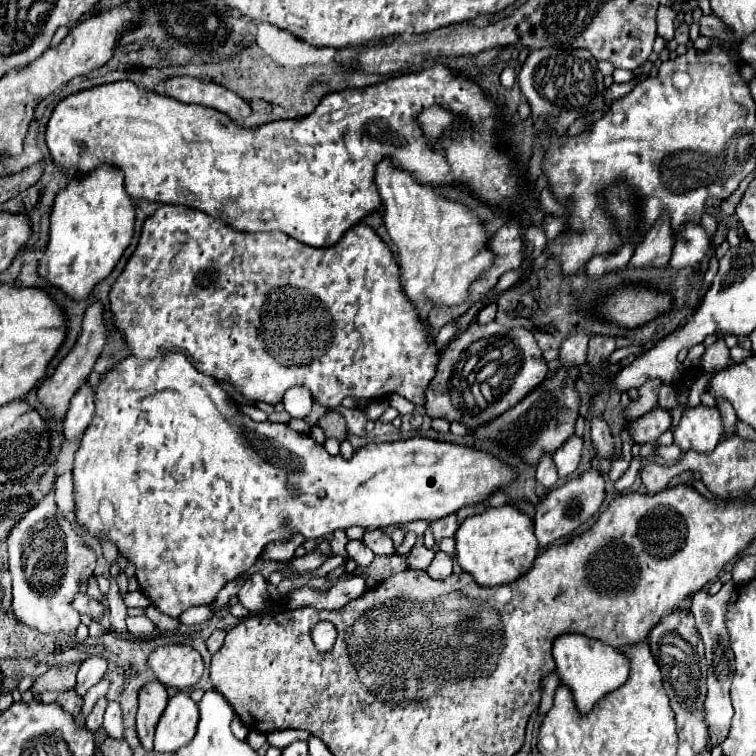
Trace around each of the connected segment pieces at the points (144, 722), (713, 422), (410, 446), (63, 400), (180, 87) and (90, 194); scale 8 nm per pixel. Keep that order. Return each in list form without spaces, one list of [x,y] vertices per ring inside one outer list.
[[[149,681],[141,687],[139,693],[139,711],[137,711],[137,733],[147,751],[153,749],[153,735],[159,717],[167,707],[167,687],[159,681]]]
[[[699,405],[687,409],[681,417],[679,427],[675,429],[675,445],[683,453],[697,451],[697,453],[711,453],[721,439],[721,417],[717,409]]]
[[[173,353],[153,359],[137,359],[127,357],[121,363],[117,363],[113,369],[109,369],[95,387],[95,417],[85,431],[81,445],[75,453],[75,465],[73,465],[73,501],[75,501],[75,521],[97,541],[111,541],[119,555],[135,565],[135,577],[141,585],[141,591],[151,599],[151,603],[169,617],[179,617],[185,609],[195,605],[211,605],[217,593],[235,577],[243,575],[261,555],[261,551],[271,541],[285,541],[293,533],[301,533],[305,539],[319,539],[327,533],[333,533],[337,529],[349,529],[353,525],[359,525],[363,529],[385,529],[389,525],[405,525],[417,519],[423,521],[437,521],[445,515],[451,515],[459,511],[465,505],[475,505],[485,501],[493,489],[499,489],[507,485],[513,479],[513,473],[501,465],[495,457],[469,449],[459,447],[443,441],[433,441],[425,437],[413,437],[407,441],[397,443],[371,443],[367,447],[361,447],[353,453],[349,461],[345,461],[341,455],[329,455],[323,445],[315,443],[309,435],[293,431],[285,423],[255,423],[245,413],[237,409],[233,399],[219,387],[219,383],[199,373],[185,355]]]
[[[93,303],[85,311],[85,317],[83,317],[83,323],[81,323],[81,335],[77,337],[77,343],[61,359],[55,373],[51,377],[47,377],[37,389],[37,399],[47,409],[47,417],[53,423],[63,423],[65,413],[69,411],[69,403],[71,403],[73,395],[77,393],[81,383],[87,381],[87,375],[91,373],[91,369],[93,369],[103,345],[105,345],[105,337],[107,337],[107,327],[105,327],[105,319],[103,319],[103,307],[101,307],[101,303]]]
[[[171,77],[165,81],[165,93],[171,99],[177,99],[181,103],[193,103],[203,107],[213,107],[221,113],[225,113],[235,123],[243,123],[251,113],[251,105],[243,101],[233,91],[225,89],[223,85],[217,85],[213,81],[203,81],[195,77]]]
[[[101,165],[87,177],[75,177],[59,191],[51,211],[51,229],[39,275],[73,301],[85,301],[97,283],[109,277],[133,239],[135,209],[123,189],[123,175]]]

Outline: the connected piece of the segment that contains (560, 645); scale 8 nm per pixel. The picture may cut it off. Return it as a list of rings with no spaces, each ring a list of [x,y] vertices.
[[[559,635],[553,643],[553,659],[557,677],[561,685],[569,687],[575,709],[579,709],[581,715],[587,715],[601,697],[625,685],[631,671],[629,657],[621,649],[585,635]]]

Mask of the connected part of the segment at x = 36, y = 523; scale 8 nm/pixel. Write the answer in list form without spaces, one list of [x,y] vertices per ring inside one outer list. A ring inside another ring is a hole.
[[[53,493],[45,497],[41,503],[37,503],[33,509],[29,509],[27,515],[11,529],[7,545],[9,545],[9,573],[13,579],[13,605],[11,605],[13,615],[23,625],[39,633],[51,633],[51,635],[75,633],[79,627],[79,613],[73,609],[71,601],[73,601],[73,595],[81,591],[81,585],[85,587],[89,585],[89,579],[95,569],[95,553],[83,545],[81,537],[71,527],[71,523],[57,513]],[[41,579],[53,579],[53,585],[57,585],[55,593],[47,593],[47,589],[43,591],[43,585],[39,585]]]

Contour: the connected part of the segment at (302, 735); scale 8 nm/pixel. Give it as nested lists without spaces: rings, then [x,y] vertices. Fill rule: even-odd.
[[[287,729],[287,731],[273,731],[267,735],[267,741],[271,747],[279,747],[285,749],[287,745],[291,745],[293,741],[307,741],[309,733],[305,731],[297,731],[297,729]]]

